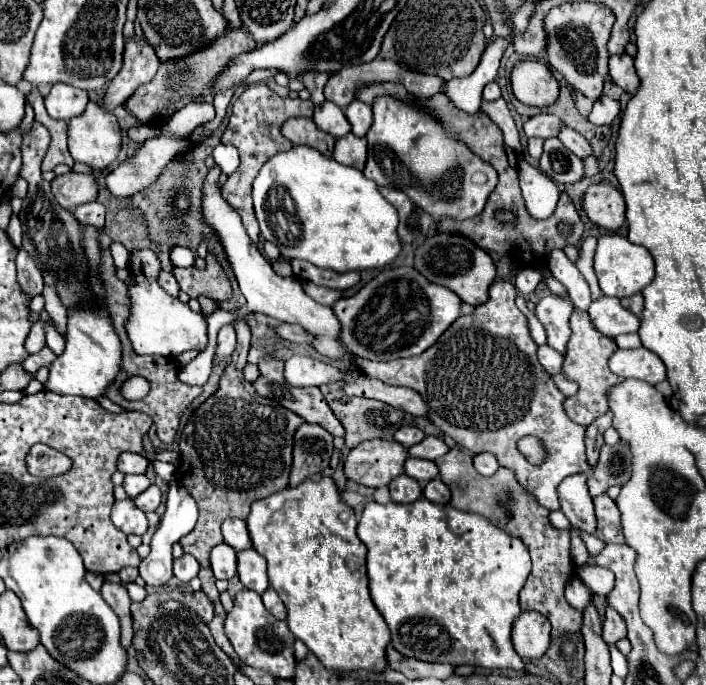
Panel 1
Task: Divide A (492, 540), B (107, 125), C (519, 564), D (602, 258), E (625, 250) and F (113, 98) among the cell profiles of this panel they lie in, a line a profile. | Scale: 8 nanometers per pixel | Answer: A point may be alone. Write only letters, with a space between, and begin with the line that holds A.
A C
B
D E
F

